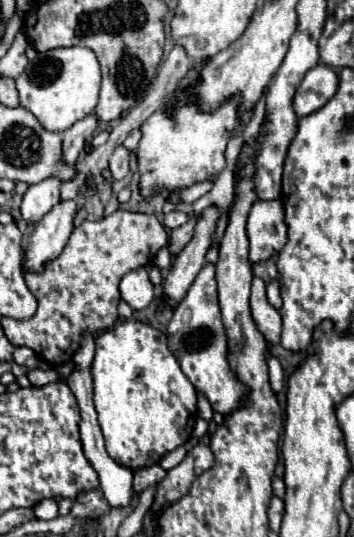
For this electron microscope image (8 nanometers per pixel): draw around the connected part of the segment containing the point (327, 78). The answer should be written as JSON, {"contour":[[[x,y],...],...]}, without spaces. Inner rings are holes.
{"contour":[[[318,63],[306,73],[294,95],[294,113],[306,117],[318,111],[338,89],[338,75],[332,67]]]}

